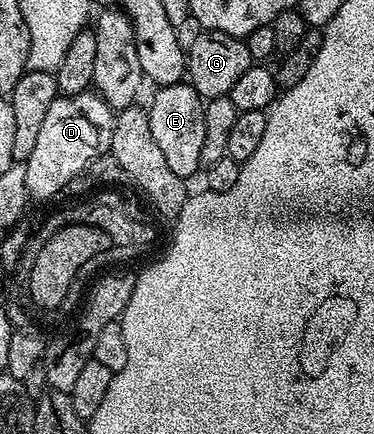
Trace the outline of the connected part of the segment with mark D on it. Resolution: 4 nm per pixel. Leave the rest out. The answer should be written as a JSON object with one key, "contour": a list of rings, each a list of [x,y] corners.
{"contour":[[[96,91],[79,92],[73,96],[57,95],[42,122],[30,158],[23,161],[29,197],[33,201],[48,200],[60,191],[63,193],[76,174],[81,174],[92,160],[111,149],[115,125],[114,110]]]}

